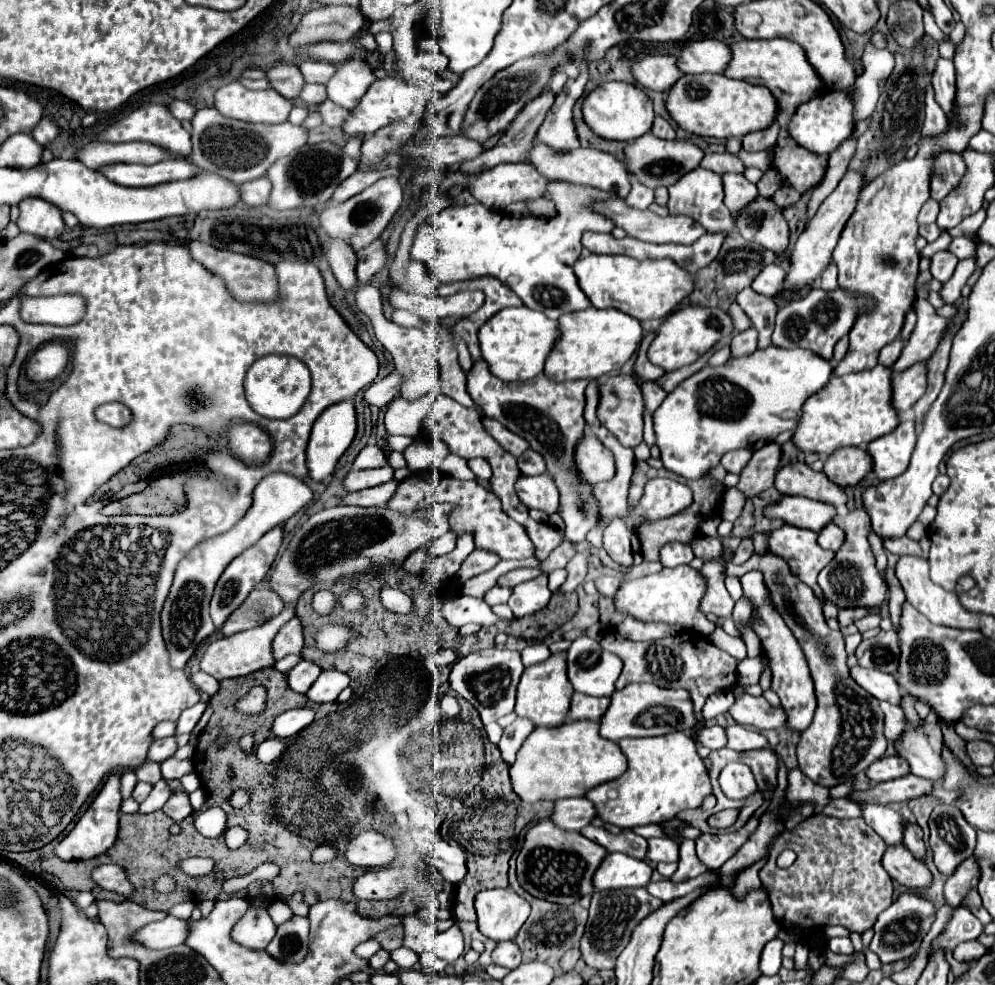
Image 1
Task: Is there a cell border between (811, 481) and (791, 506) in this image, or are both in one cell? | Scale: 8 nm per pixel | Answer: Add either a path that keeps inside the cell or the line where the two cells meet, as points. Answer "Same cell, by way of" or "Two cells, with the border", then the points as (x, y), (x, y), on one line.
Two cells, with the border (783, 496), (802, 496), (808, 499), (815, 499), (817, 502), (831, 503), (834, 507), (837, 507), (837, 510), (839, 512)

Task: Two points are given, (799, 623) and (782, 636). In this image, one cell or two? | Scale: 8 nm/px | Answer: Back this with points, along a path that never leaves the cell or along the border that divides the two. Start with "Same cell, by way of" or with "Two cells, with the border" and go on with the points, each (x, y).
Two cells, with the border (769, 597), (776, 611), (782, 616), (786, 625), (788, 625), (794, 637), (798, 640), (809, 666)

